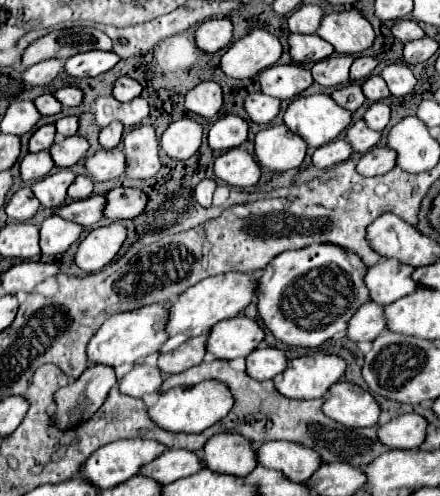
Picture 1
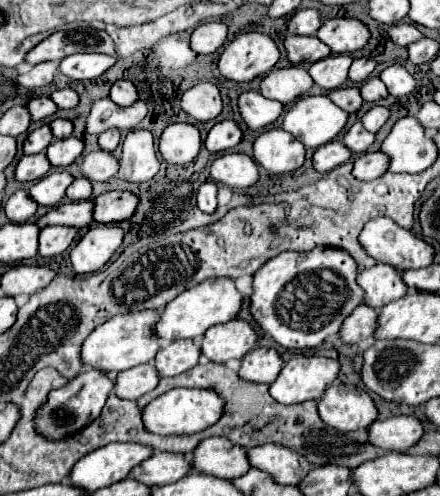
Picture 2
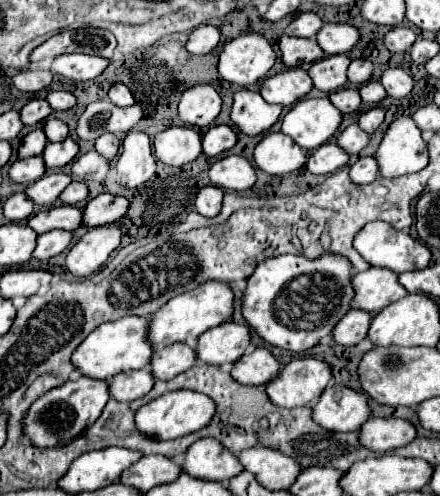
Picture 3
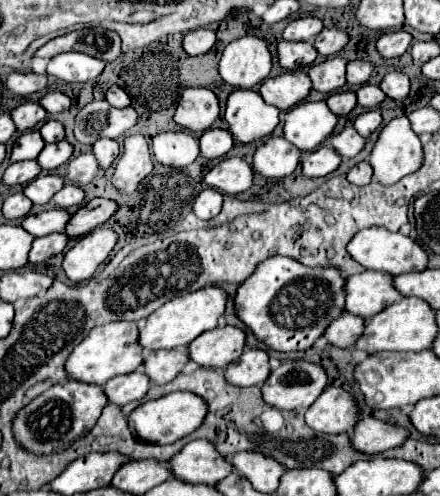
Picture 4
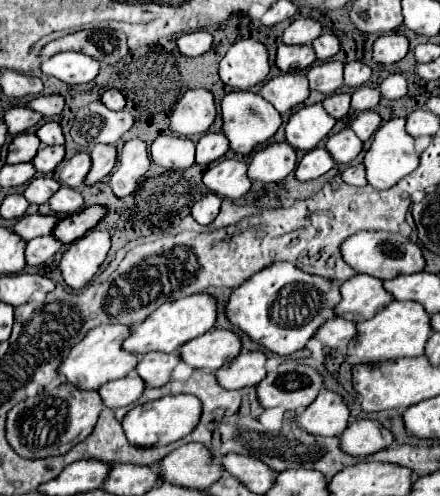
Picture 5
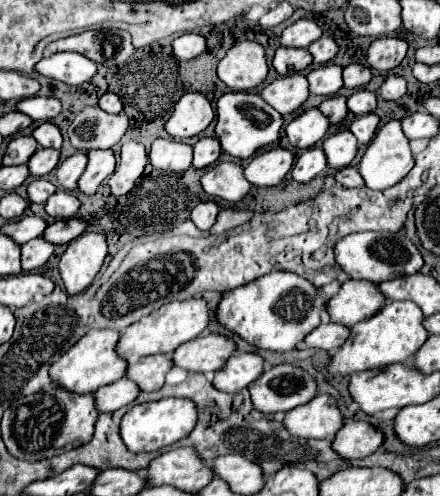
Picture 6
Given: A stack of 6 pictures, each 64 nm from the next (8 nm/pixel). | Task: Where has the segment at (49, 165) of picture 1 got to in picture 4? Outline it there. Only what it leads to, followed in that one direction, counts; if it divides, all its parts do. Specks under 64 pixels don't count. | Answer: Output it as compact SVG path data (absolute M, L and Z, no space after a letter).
M24 160L24 162L14 162L4 170L2 182L6 186L16 186L16 184L28 184L40 174L40 168L34 160Z

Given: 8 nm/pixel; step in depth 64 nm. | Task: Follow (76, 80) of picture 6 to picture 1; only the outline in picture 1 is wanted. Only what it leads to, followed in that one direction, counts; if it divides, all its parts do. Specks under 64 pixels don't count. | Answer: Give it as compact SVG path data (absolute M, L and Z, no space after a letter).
M82 52L64 62L64 72L74 78L92 78L108 72L120 60L114 52Z

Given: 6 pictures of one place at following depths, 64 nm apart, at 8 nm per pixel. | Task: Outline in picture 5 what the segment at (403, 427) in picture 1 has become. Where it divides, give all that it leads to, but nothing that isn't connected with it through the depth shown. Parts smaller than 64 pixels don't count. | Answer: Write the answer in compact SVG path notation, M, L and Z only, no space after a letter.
M356 420L348 424L348 428L340 436L340 448L342 452L364 458L378 450L384 450L392 446L394 436L388 428L378 424L376 420Z

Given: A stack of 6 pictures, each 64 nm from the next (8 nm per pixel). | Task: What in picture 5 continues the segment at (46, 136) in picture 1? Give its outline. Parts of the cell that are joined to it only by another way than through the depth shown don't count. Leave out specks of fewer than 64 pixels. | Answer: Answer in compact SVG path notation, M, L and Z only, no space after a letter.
M18 134L8 146L6 164L32 162L38 148L40 148L40 140L36 140L36 134Z

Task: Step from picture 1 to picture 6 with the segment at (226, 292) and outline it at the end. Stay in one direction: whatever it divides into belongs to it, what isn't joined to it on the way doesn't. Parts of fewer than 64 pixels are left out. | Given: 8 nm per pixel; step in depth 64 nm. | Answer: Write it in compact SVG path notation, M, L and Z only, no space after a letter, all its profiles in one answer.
M190 298L184 302L168 302L158 310L154 310L152 314L130 324L124 330L124 334L120 334L120 340L116 342L116 352L126 362L150 354L172 354L180 344L198 338L206 330L206 326L208 326L208 306L204 300Z

